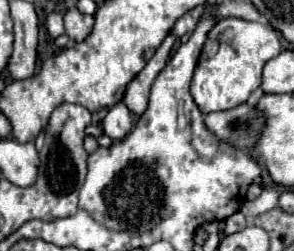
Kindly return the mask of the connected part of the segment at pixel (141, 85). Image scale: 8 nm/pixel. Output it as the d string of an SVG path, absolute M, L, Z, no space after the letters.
M168 34L166 40L162 42L162 46L156 50L156 54L152 56L152 60L144 66L144 70L128 84L126 88L126 94L124 94L124 104L128 106L130 112L134 114L144 114L146 106L148 106L148 94L150 94L150 86L152 82L156 80L156 76L160 74L160 70L166 66L166 60L168 60L168 54L172 50L172 44L174 44L176 36L174 34Z

